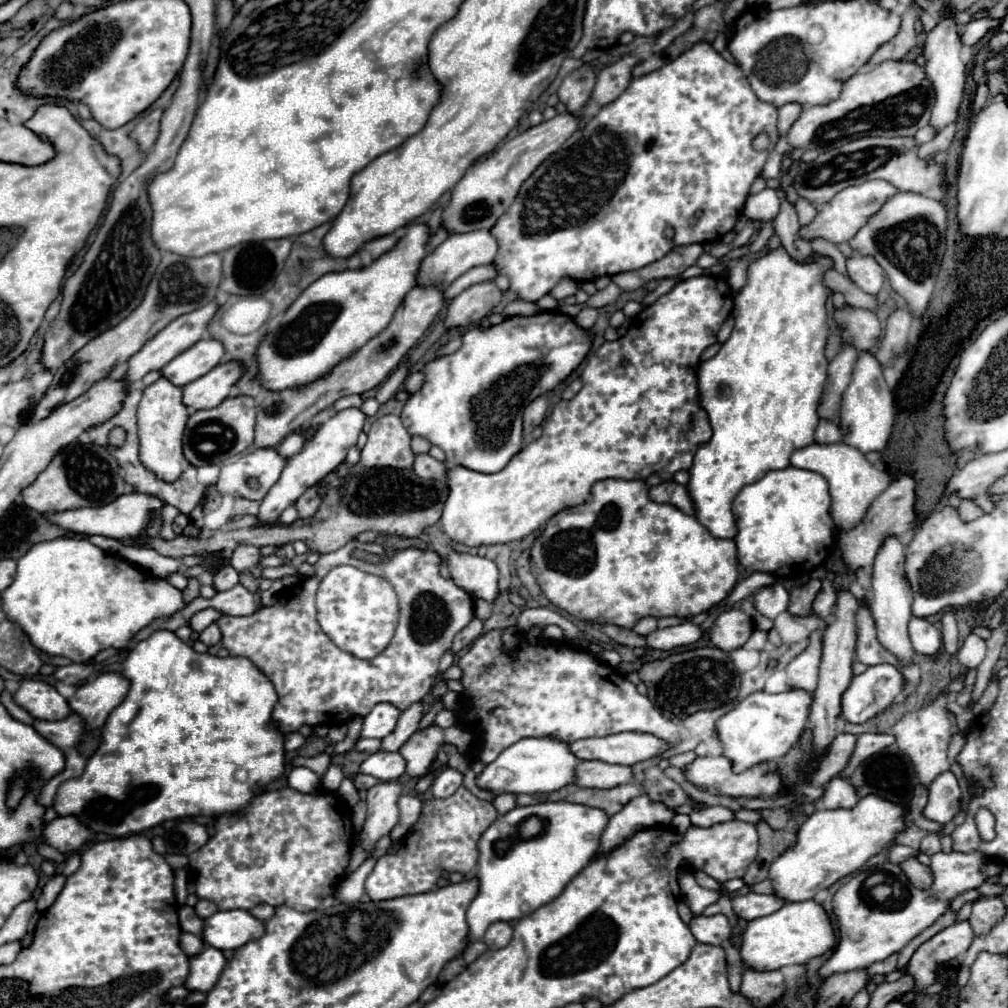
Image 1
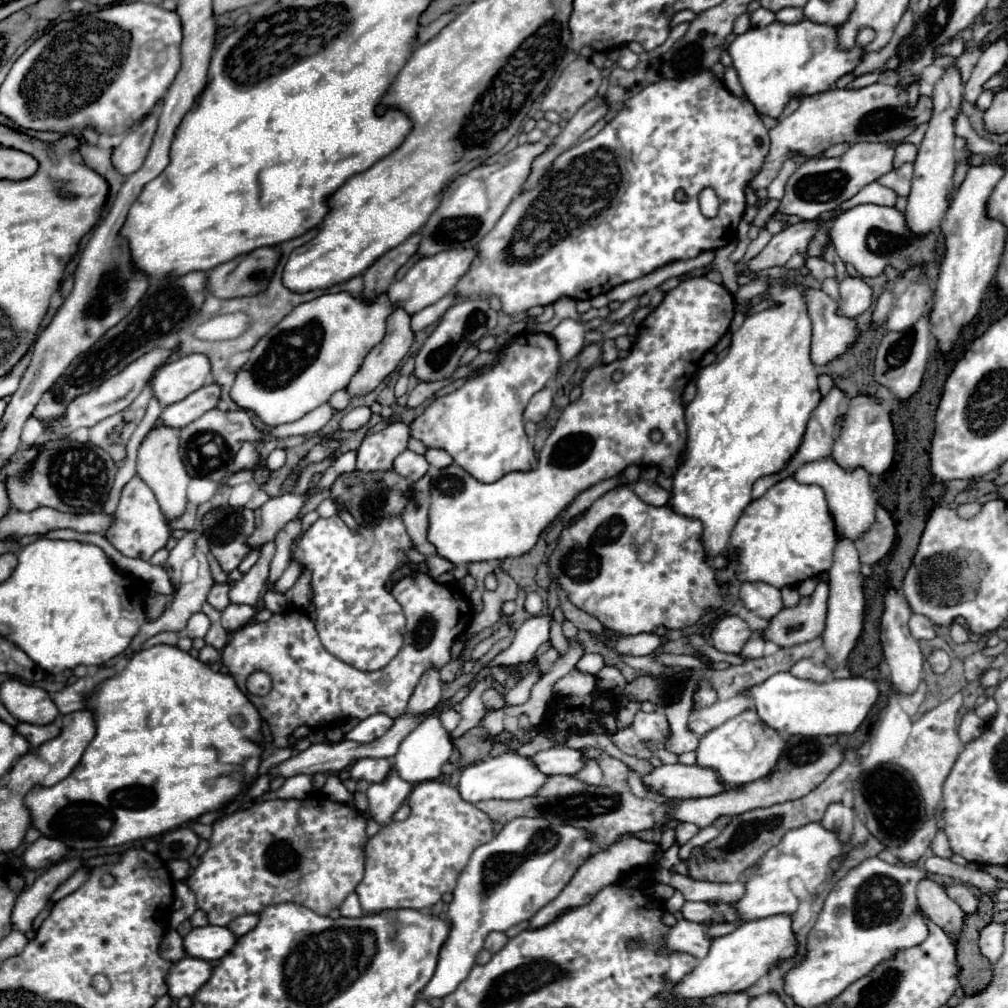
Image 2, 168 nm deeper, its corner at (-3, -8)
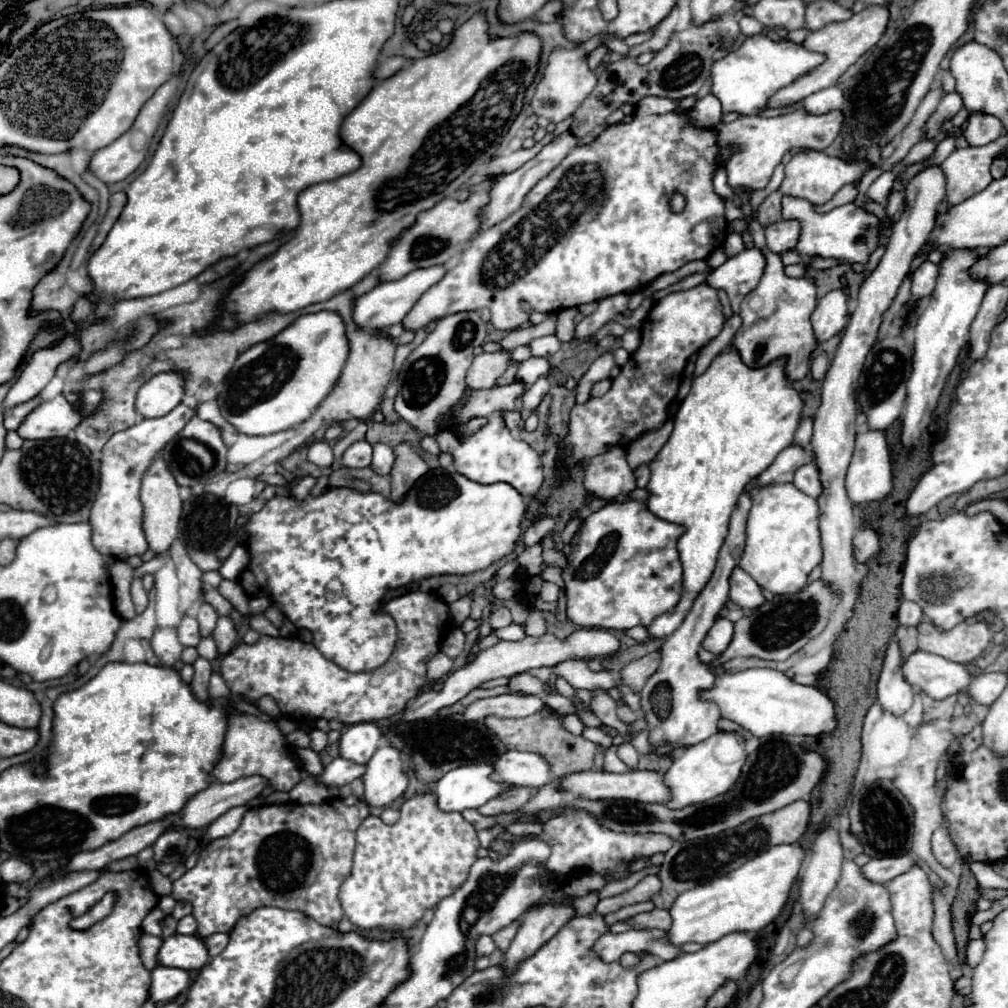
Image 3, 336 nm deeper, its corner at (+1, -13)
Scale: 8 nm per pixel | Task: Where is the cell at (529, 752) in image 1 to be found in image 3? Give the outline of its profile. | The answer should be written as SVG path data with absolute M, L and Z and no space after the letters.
M492 764L460 766L434 782L430 790L438 794L440 810L462 812L466 808L478 808L490 798L498 798L498 794L510 790L512 786L506 786L506 782L494 782L490 778L492 768Z

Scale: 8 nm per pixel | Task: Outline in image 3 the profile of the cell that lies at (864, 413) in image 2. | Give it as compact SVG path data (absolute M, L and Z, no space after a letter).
M866 430L856 434L856 448L852 462L846 472L846 492L848 498L858 502L870 502L870 500L882 500L892 490L892 466L890 466L890 452L886 444L886 436L882 430Z

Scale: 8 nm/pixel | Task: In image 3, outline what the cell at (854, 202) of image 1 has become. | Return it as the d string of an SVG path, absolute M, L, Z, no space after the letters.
M744 248L740 254L728 258L720 268L712 270L706 278L706 284L712 288L722 288L728 294L728 300L732 304L732 312L740 314L740 304L754 286L758 286L762 274L766 268L766 256L762 250Z

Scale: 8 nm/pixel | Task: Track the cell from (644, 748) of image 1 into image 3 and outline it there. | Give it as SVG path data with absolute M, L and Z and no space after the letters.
M510 750L494 762L492 778L512 786L542 788L550 782L550 762L540 754Z

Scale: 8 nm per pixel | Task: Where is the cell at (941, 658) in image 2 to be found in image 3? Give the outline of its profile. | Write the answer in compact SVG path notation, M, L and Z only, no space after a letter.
M930 622L918 626L918 644L926 652L942 654L952 662L972 662L976 660L992 642L992 632L984 622L958 624L948 632L938 630Z

